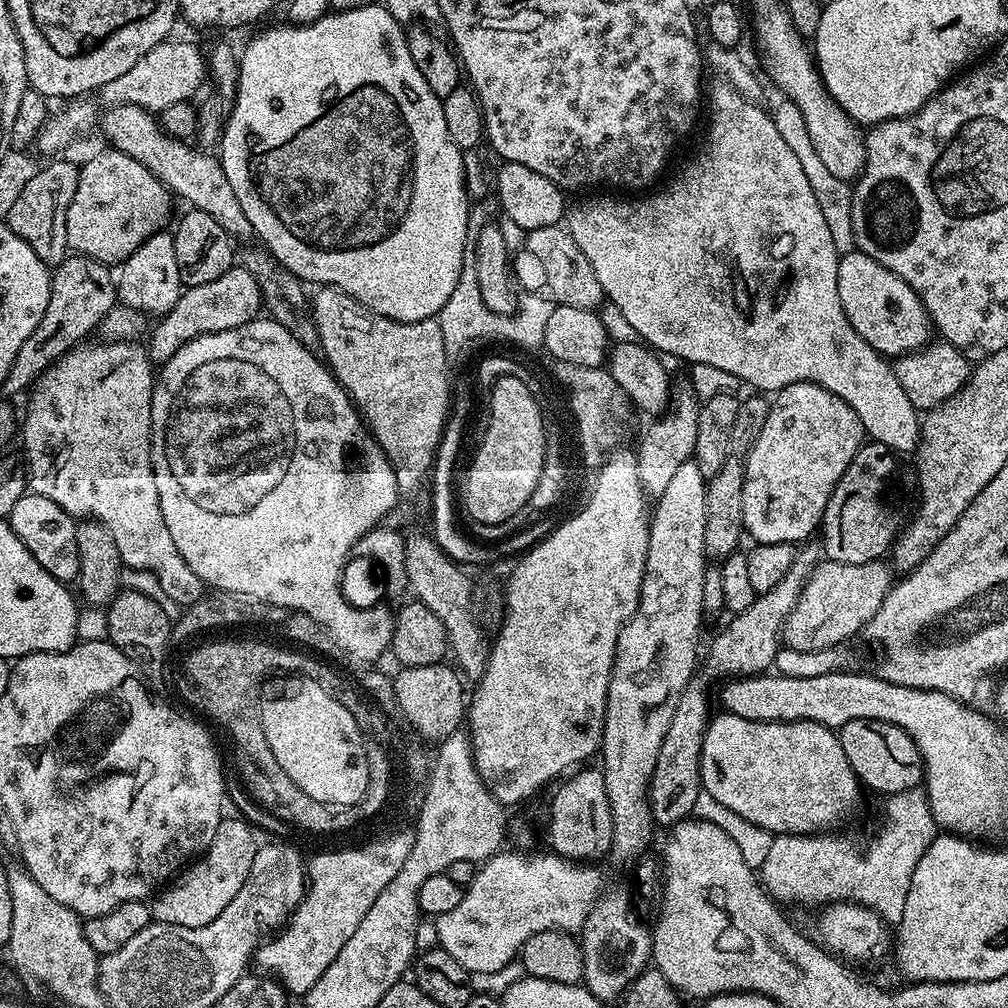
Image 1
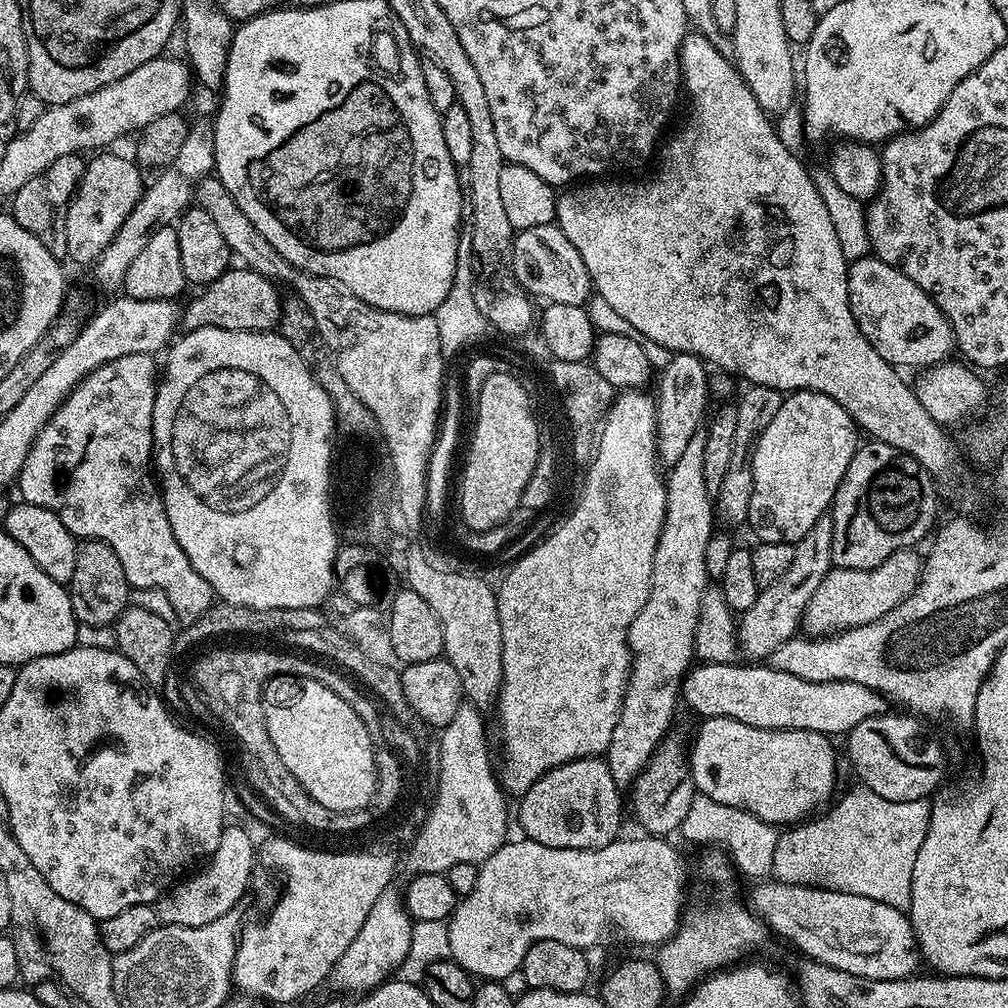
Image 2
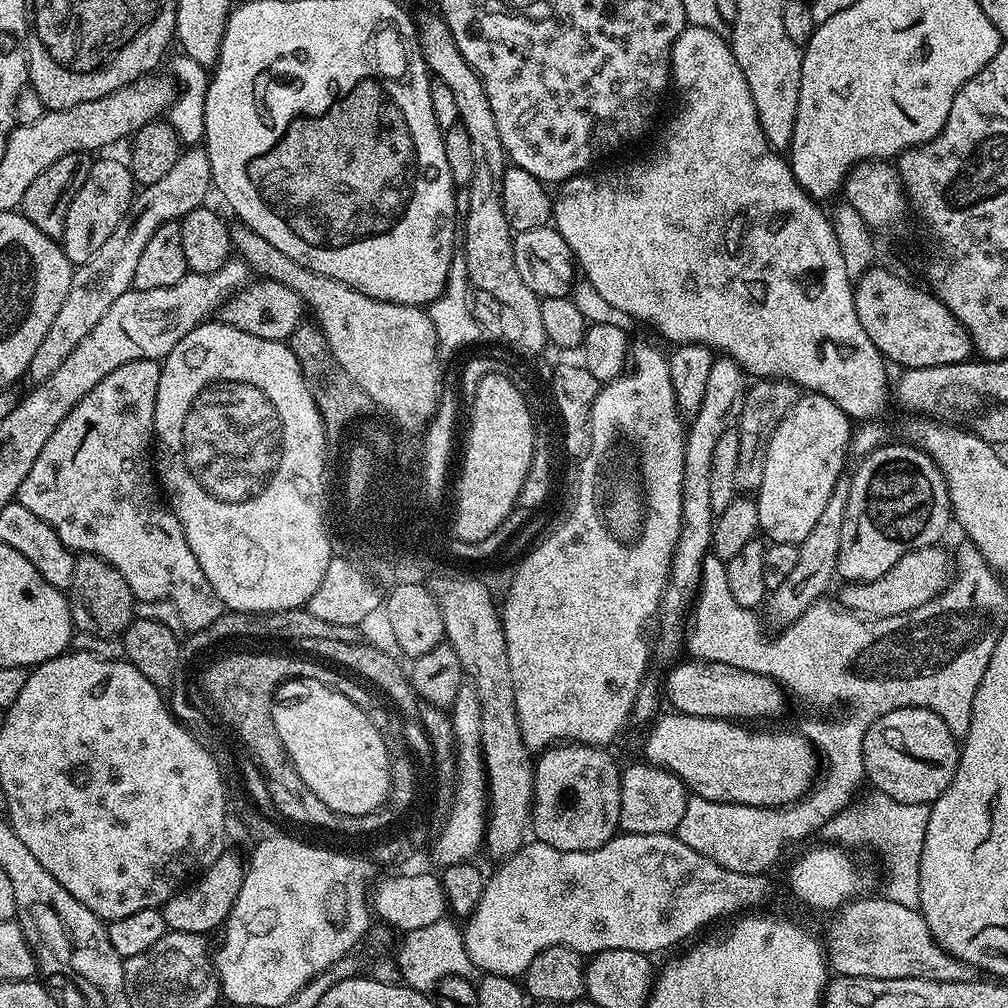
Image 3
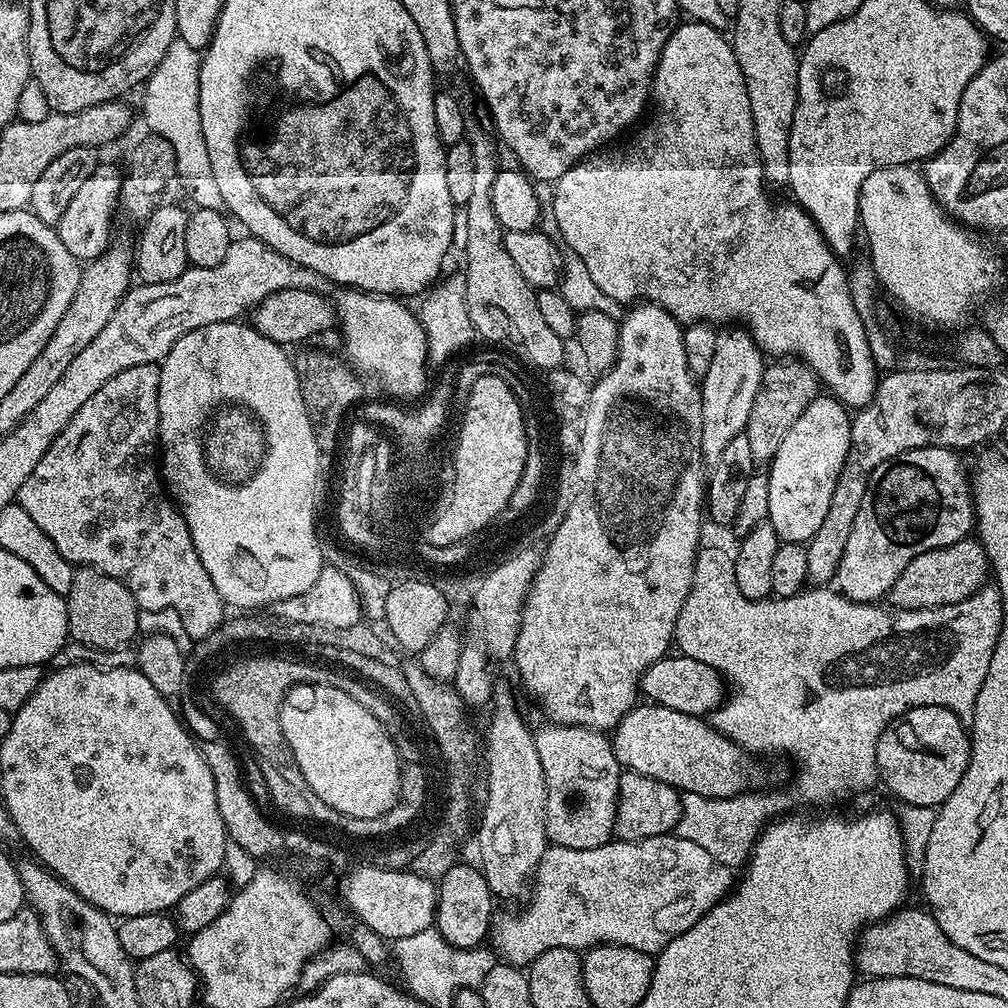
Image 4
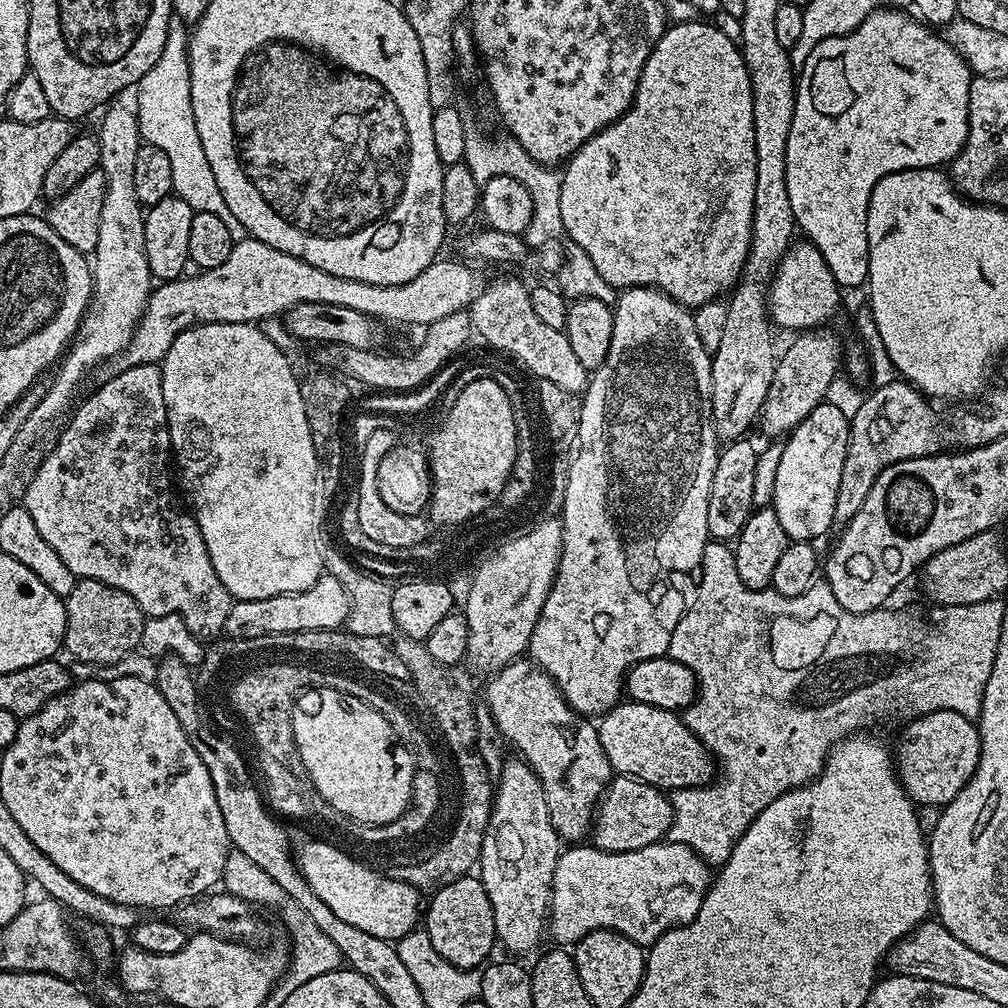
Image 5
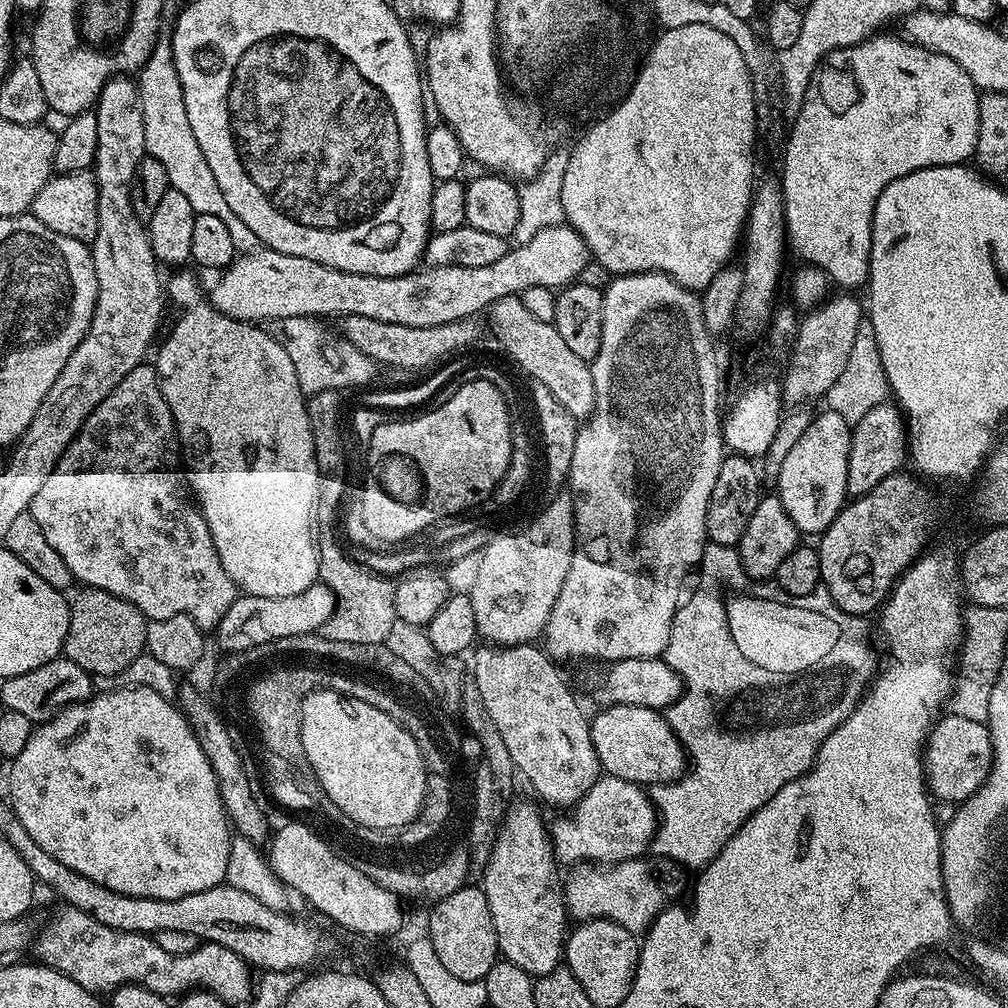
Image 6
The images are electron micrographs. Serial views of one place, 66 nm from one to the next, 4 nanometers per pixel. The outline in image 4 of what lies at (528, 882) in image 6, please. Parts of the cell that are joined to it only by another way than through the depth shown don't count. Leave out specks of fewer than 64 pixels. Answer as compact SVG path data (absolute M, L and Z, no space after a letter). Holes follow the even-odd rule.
M508 683L493 685L492 714L484 737L484 761L487 770L487 798L480 810L476 826L478 859L481 872L497 898L516 898L526 890L536 866L548 847L545 834L546 786L542 762L538 757L535 735L529 732Z

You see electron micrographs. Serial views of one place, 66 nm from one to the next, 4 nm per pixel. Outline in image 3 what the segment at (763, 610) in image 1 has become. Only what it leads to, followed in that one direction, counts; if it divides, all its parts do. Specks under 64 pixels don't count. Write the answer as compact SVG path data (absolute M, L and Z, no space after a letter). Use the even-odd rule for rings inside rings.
M841 478L830 494L830 502L822 509L818 523L811 528L810 534L798 545L798 562L790 570L782 586L771 589L766 600L766 608L772 611L774 619L780 626L787 626L796 620L805 610L825 595L832 580L837 579L838 548L842 546L842 522L846 522L846 502L850 498L850 483Z

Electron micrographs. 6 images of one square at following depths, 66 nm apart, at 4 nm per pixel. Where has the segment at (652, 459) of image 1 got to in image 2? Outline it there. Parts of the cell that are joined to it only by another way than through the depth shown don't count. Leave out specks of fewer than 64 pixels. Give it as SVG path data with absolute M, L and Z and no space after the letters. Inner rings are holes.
M678 352L667 357L668 365L659 369L660 389L654 392L656 402L656 455L661 465L670 466L682 458L690 438L701 431L709 411L710 401L709 379L710 372L705 361L698 359L694 354ZM705 368L705 369L704 369ZM708 371L708 372L707 372ZM708 408L708 409L707 409ZM704 411L705 416L704 416ZM701 423L701 424L700 424Z

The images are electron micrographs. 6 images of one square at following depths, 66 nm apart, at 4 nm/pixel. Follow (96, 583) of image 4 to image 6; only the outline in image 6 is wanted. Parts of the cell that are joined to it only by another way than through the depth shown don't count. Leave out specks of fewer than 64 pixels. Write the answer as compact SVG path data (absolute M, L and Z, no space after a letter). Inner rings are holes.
M97 588L82 591L70 606L70 630L67 631L63 655L93 676L115 677L136 657L143 655L149 620L133 603L112 596L108 591Z

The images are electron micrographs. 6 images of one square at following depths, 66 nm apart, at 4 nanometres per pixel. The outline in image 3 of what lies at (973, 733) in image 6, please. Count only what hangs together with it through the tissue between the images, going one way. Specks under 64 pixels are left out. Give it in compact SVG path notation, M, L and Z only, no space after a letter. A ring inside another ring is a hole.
M900 707L873 720L863 736L864 773L873 789L896 802L931 806L950 786L960 761L958 737L934 710Z

